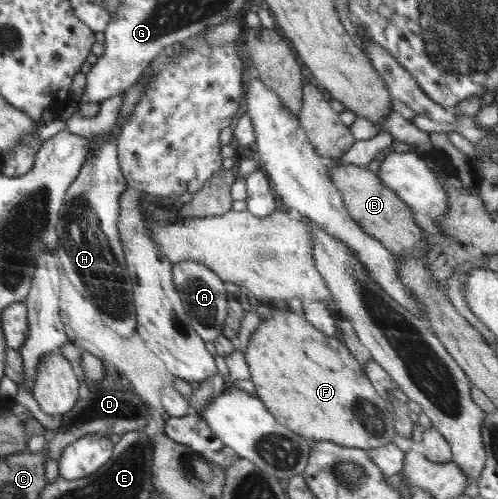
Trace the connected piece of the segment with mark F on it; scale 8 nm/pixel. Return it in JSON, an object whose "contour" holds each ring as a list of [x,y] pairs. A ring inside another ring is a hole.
{"contour":[[[277,310],[251,334],[244,356],[257,396],[269,404],[269,412],[282,425],[301,436],[365,450],[391,443],[397,434],[393,430],[395,414],[387,410],[387,402],[377,396],[361,366],[339,340],[331,338],[329,348],[329,336],[305,322],[303,316]],[[287,320],[301,320],[295,324],[299,328],[291,328]]]}

